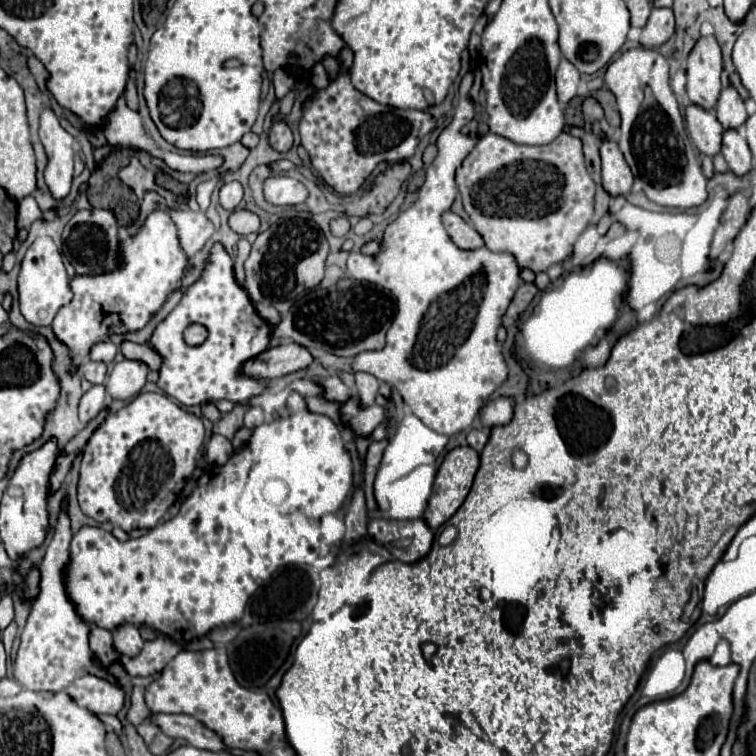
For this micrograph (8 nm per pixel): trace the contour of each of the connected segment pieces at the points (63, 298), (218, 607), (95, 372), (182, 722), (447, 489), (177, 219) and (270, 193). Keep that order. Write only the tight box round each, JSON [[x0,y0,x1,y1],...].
[[19,238,73,326],[63,448,342,651],[81,360,107,384],[149,714,225,752],[423,446,479,530],[167,210,213,258],[263,176,307,206]]

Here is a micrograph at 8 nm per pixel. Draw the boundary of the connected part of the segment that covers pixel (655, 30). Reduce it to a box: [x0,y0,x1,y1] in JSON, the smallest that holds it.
[641,8,675,48]

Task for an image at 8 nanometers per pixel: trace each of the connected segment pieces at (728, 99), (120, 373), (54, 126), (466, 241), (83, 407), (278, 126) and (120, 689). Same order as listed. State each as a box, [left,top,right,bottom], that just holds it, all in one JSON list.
[[717,86,747,130],[107,360,149,400],[39,108,73,200],[443,212,483,250],[79,386,105,424],[269,118,293,152],[65,663,130,714]]

